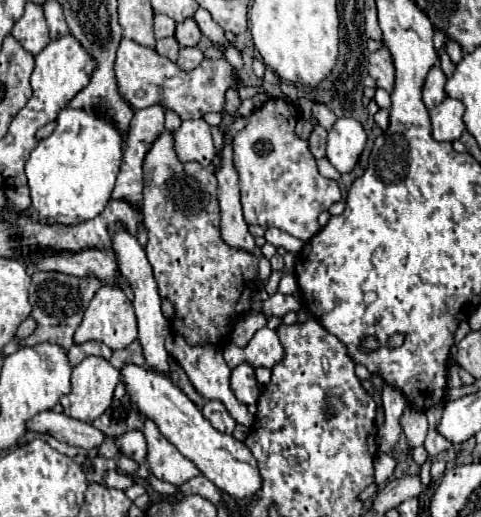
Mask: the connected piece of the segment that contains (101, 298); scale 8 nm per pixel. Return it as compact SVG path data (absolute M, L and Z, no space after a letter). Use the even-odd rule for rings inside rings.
M103 285L91 299L89 307L85 309L83 321L77 327L73 335L73 343L81 345L87 341L99 341L105 343L111 349L125 349L137 339L137 321L133 313L133 303L125 295L125 291L119 285Z

